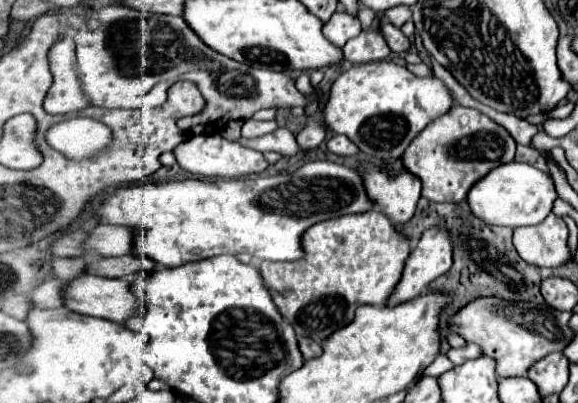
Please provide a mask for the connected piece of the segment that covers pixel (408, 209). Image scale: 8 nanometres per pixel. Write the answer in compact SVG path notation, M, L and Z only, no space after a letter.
M364 161L360 167L370 199L380 205L384 215L396 225L408 221L414 215L416 201L420 199L420 179L406 171L402 171L396 179L388 179L380 171L382 167L368 161Z

